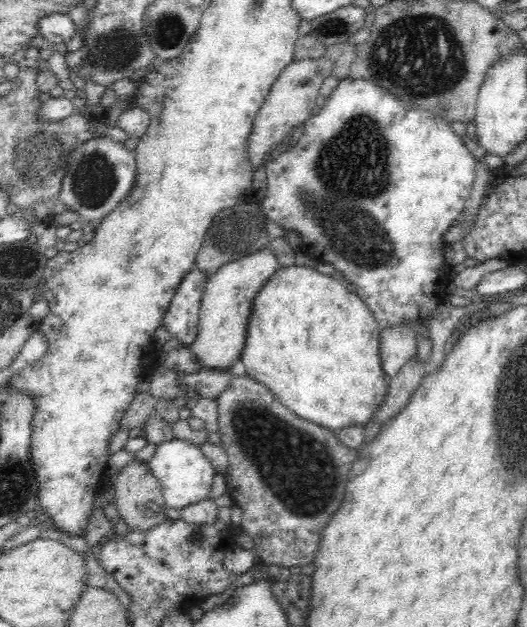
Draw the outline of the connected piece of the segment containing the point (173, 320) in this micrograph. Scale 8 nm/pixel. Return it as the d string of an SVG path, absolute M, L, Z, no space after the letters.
M196 265L183 275L176 286L176 294L162 320L162 326L184 345L191 345L197 337L200 324L200 303L208 274Z

